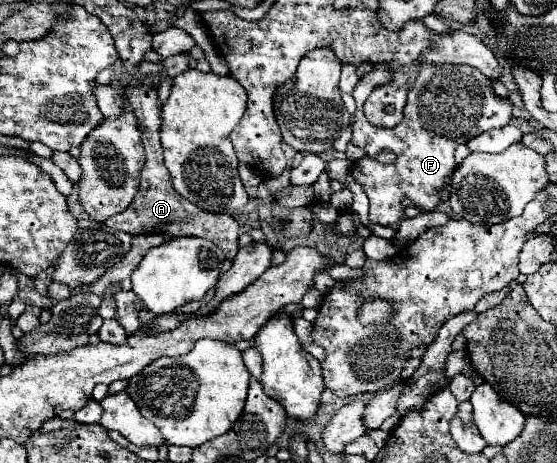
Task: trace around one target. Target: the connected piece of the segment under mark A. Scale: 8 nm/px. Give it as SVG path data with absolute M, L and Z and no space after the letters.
M139 85L127 87L127 95L129 101L133 103L133 111L139 117L139 127L141 127L141 141L145 147L145 167L141 173L141 183L137 187L135 199L133 203L119 215L115 215L113 219L107 219L105 225L117 231L125 231L125 233L159 233L159 235L169 235L169 237L181 237L181 235L193 235L193 237L203 237L207 241L213 241L223 253L225 257L231 261L235 259L239 245L239 223L235 217L227 215L227 213L205 213L203 209L197 209L197 205L193 205L191 201L185 201L181 195L175 193L171 181L169 181L169 171L165 169L163 163L163 149L161 149L161 141L159 141L159 127L161 127L161 111L159 111L159 103L157 103L157 93Z

